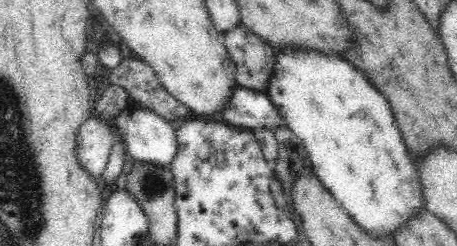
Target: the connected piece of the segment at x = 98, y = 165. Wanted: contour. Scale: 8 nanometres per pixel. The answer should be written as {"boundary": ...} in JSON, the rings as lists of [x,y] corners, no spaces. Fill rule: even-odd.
{"boundary":[[[90,118],[80,125],[76,135],[76,157],[88,176],[100,180],[113,144],[112,131],[102,120]]]}

